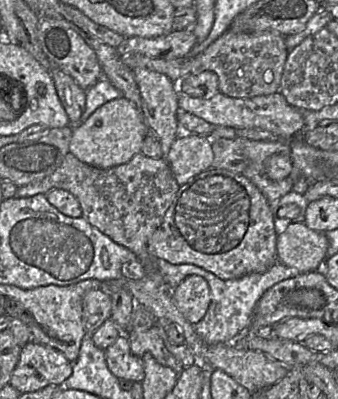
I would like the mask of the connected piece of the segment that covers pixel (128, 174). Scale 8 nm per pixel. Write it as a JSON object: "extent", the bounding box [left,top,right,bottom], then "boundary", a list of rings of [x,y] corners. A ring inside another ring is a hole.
{"extent":[16,152,179,290],"boundary":[[[139,152],[124,164],[99,168],[86,164],[72,153],[68,153],[52,174],[18,187],[16,197],[46,194],[52,189],[64,189],[70,192],[80,203],[82,217],[114,242],[135,253],[145,269],[145,277],[157,287],[167,290],[158,270],[159,259],[150,254],[148,241],[162,224],[179,187],[163,158],[150,158]]]}

